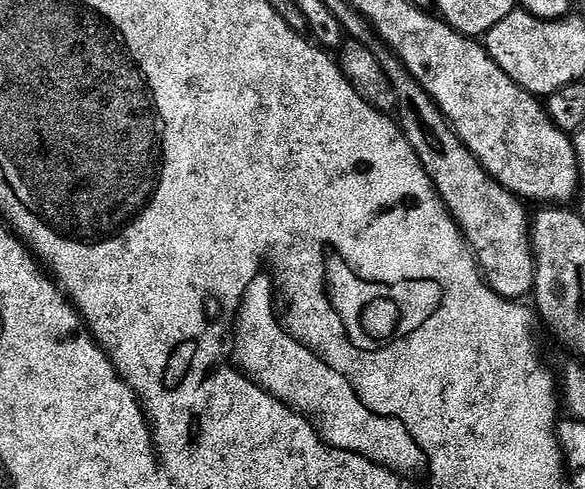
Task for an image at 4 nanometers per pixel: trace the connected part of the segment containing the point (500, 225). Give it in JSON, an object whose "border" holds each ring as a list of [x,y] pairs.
{"border":[[[386,48],[380,49],[378,56],[386,81],[391,81],[395,102],[399,105],[399,115],[397,115],[399,128],[409,140],[413,152],[417,152],[425,172],[429,172],[441,200],[447,206],[447,211],[463,231],[464,238],[475,253],[475,259],[479,261],[479,269],[483,277],[501,297],[512,300],[526,299],[526,294],[528,297],[535,288],[535,254],[531,250],[532,219],[529,214],[527,218],[528,207],[506,190],[501,183],[496,182],[495,177],[475,159],[473,152],[469,152],[469,148],[459,139],[446,116],[440,112],[437,104],[425,92],[425,88],[417,84],[417,80],[407,71],[405,64]]]}

